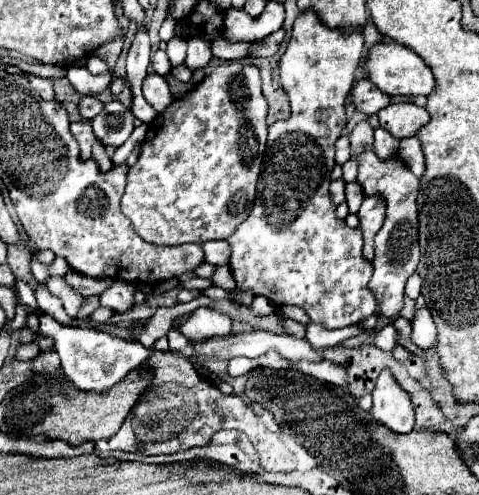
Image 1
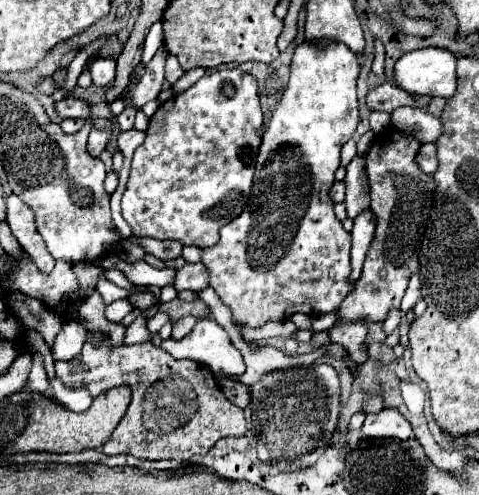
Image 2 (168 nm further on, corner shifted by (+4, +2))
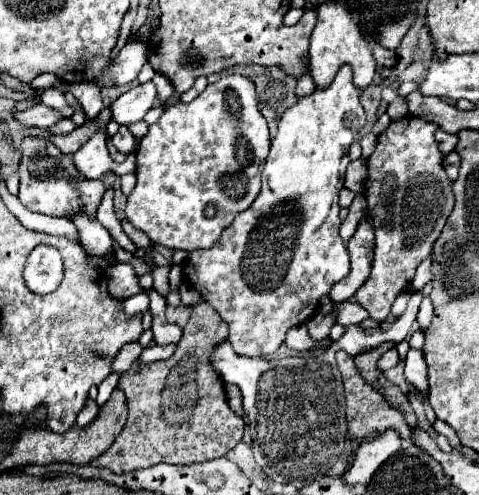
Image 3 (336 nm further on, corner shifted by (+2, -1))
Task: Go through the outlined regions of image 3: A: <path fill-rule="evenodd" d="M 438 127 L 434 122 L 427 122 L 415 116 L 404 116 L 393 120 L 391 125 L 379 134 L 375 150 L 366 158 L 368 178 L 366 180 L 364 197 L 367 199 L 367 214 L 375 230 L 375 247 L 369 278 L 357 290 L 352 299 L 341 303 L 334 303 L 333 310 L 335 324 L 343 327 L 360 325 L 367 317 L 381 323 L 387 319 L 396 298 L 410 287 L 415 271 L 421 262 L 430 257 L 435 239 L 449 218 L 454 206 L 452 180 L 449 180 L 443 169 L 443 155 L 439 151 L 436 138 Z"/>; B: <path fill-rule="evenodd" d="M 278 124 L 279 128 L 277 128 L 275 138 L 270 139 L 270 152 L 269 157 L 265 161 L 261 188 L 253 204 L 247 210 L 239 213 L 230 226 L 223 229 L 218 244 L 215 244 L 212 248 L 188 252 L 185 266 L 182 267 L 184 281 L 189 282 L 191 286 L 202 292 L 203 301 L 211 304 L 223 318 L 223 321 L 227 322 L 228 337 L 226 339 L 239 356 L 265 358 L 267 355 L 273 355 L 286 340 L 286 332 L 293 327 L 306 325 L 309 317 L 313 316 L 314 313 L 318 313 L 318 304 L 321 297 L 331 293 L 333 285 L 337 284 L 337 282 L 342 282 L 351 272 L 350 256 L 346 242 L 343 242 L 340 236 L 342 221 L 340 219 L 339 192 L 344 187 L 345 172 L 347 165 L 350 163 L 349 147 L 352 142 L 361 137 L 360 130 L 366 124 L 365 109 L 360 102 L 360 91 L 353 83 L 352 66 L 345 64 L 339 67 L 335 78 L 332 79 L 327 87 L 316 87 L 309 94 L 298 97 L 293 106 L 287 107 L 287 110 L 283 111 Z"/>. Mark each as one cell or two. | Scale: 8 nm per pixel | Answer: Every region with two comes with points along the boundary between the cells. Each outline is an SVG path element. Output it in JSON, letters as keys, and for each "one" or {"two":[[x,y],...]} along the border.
{"A":{"two":[[353,298],[362,307],[369,316]]},"B":"one"}

